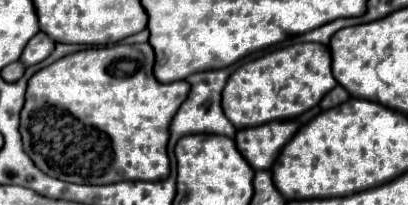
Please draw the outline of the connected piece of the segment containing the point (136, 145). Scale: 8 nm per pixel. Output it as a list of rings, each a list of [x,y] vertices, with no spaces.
[[[116,44],[116,46],[86,48],[80,52],[74,52],[70,56],[56,60],[54,64],[46,66],[46,68],[38,70],[28,82],[26,104],[24,104],[22,114],[20,114],[20,118],[22,118],[20,120],[20,134],[22,134],[26,154],[48,176],[54,176],[54,178],[60,178],[66,182],[74,182],[74,184],[112,184],[112,182],[120,182],[120,180],[164,180],[164,178],[168,178],[168,174],[170,174],[170,162],[168,162],[168,154],[166,154],[166,146],[168,146],[168,138],[170,138],[168,128],[170,128],[172,116],[178,112],[180,104],[188,98],[190,84],[186,80],[162,84],[154,78],[152,66],[154,66],[154,50],[150,44],[132,44],[132,46]]]

